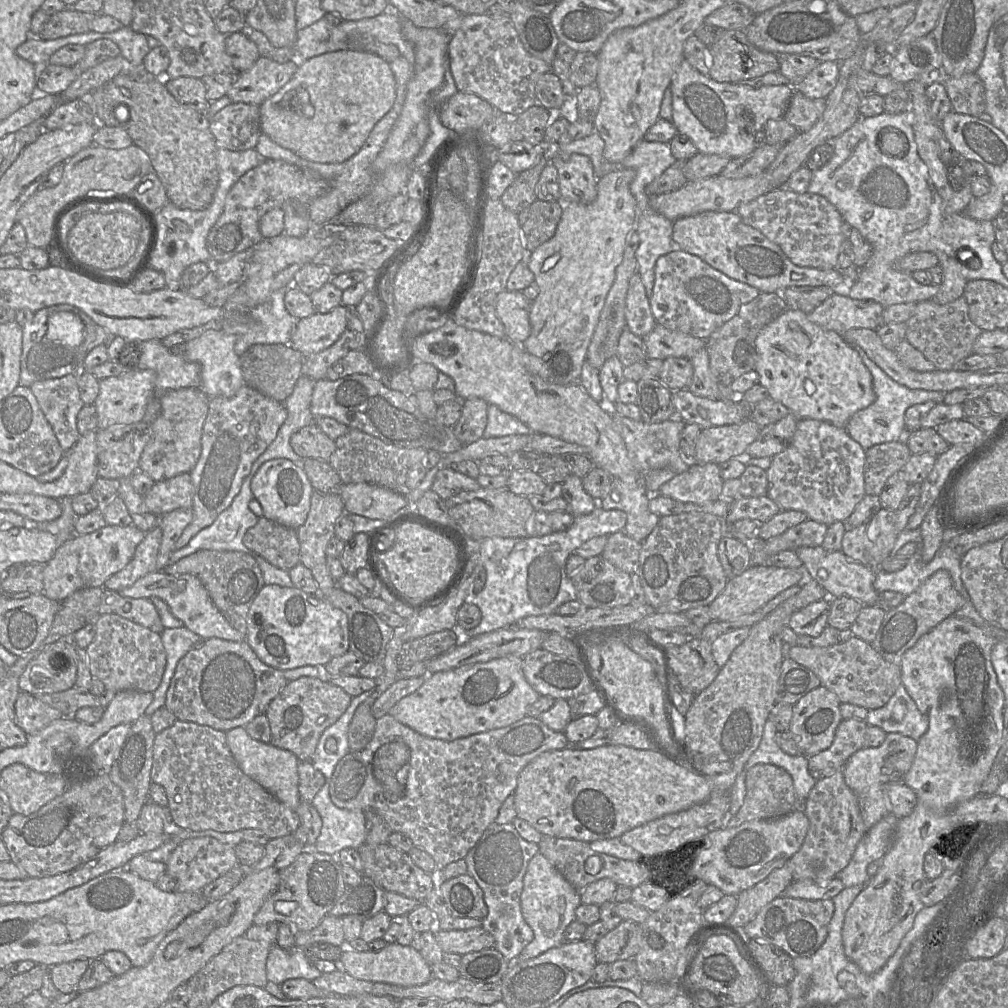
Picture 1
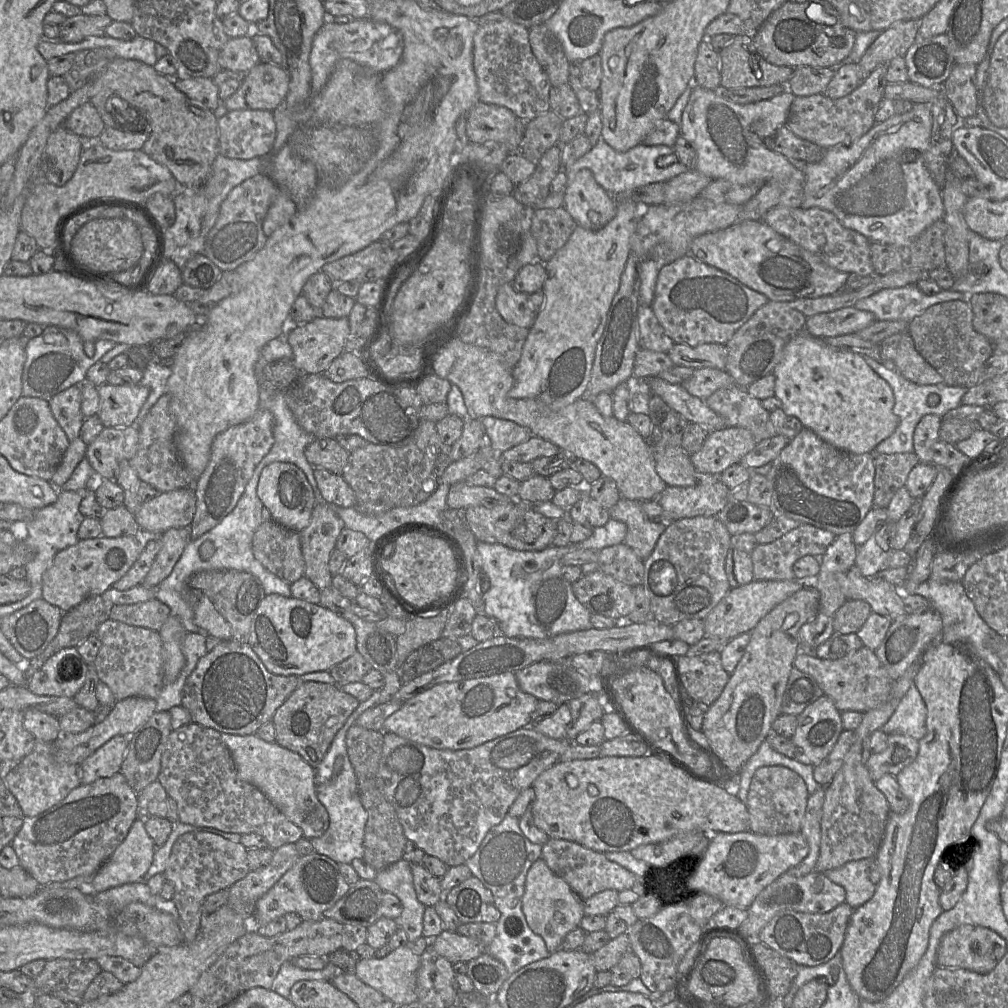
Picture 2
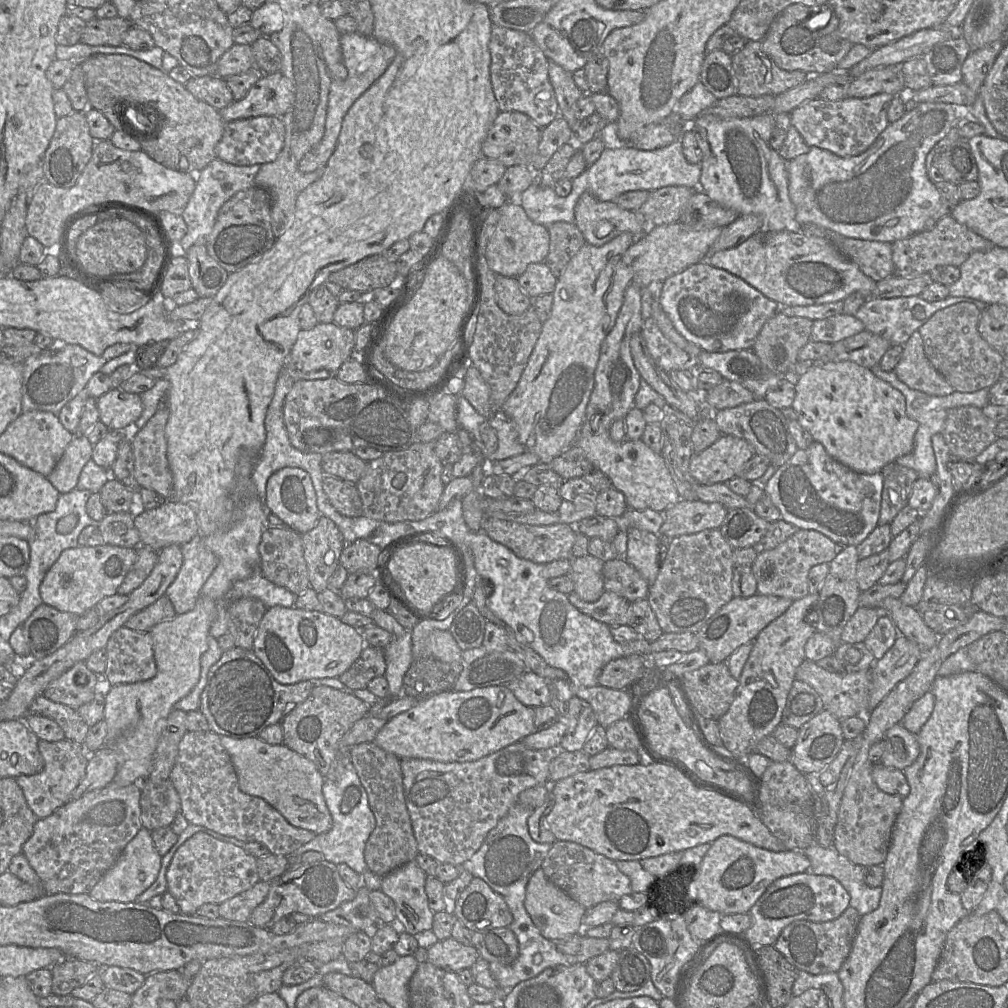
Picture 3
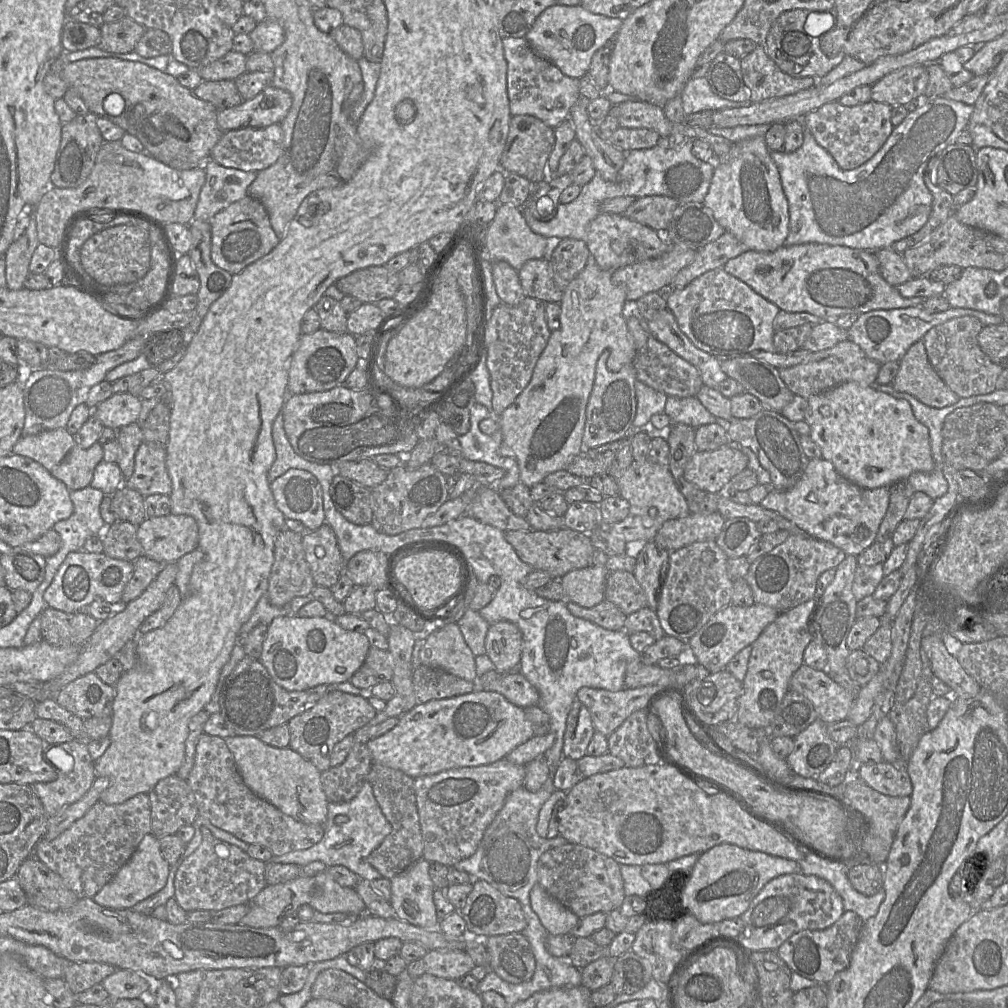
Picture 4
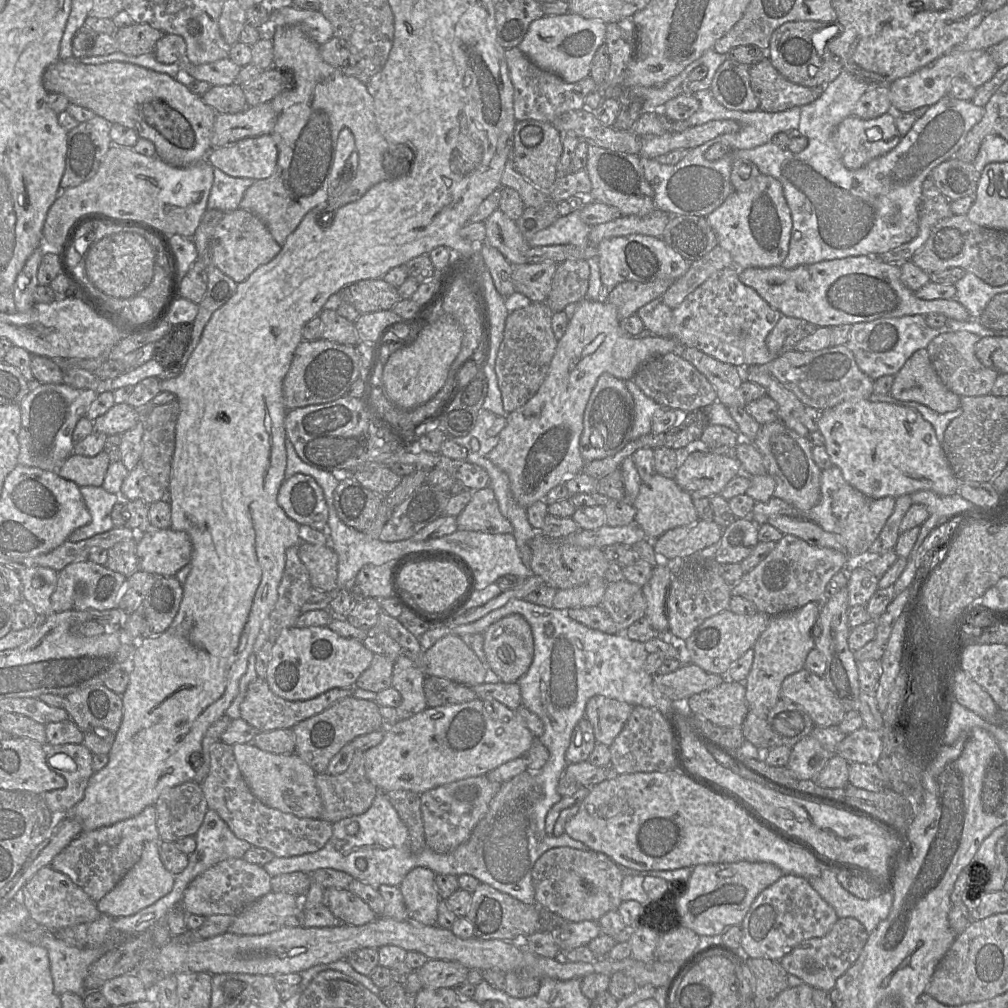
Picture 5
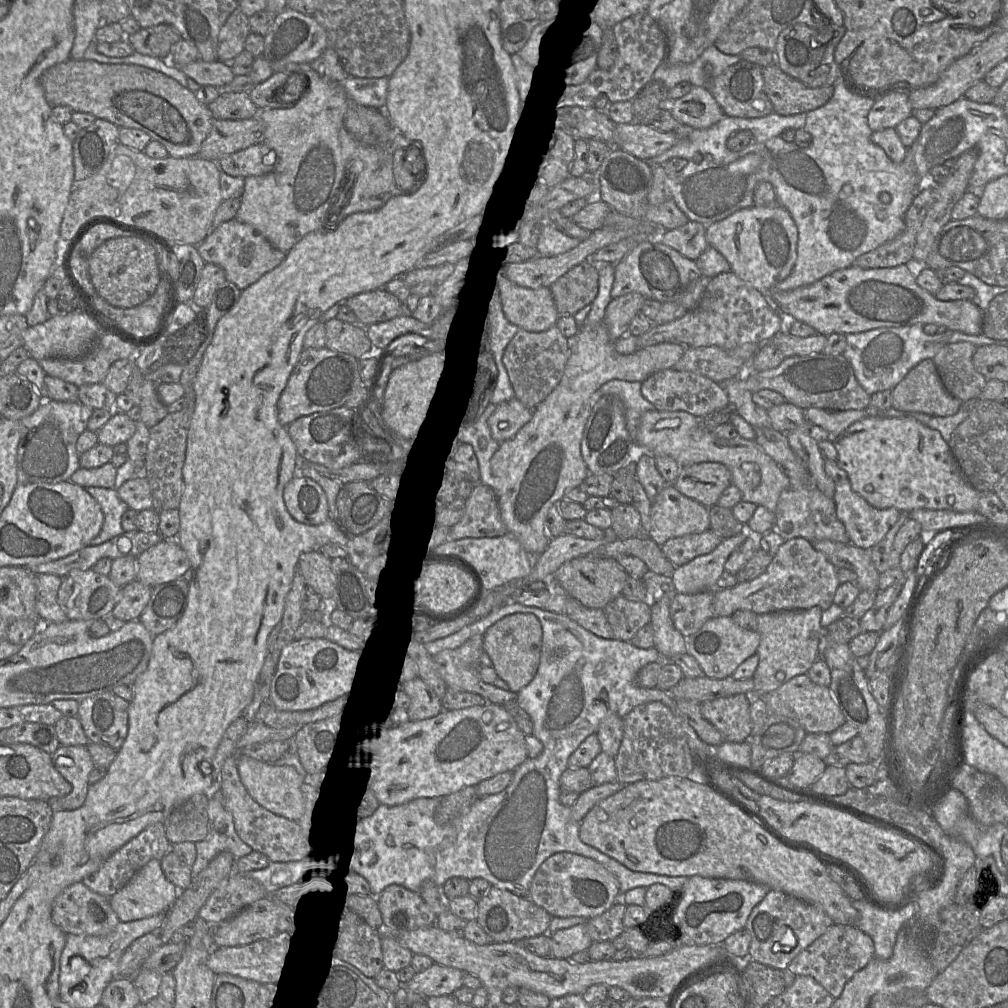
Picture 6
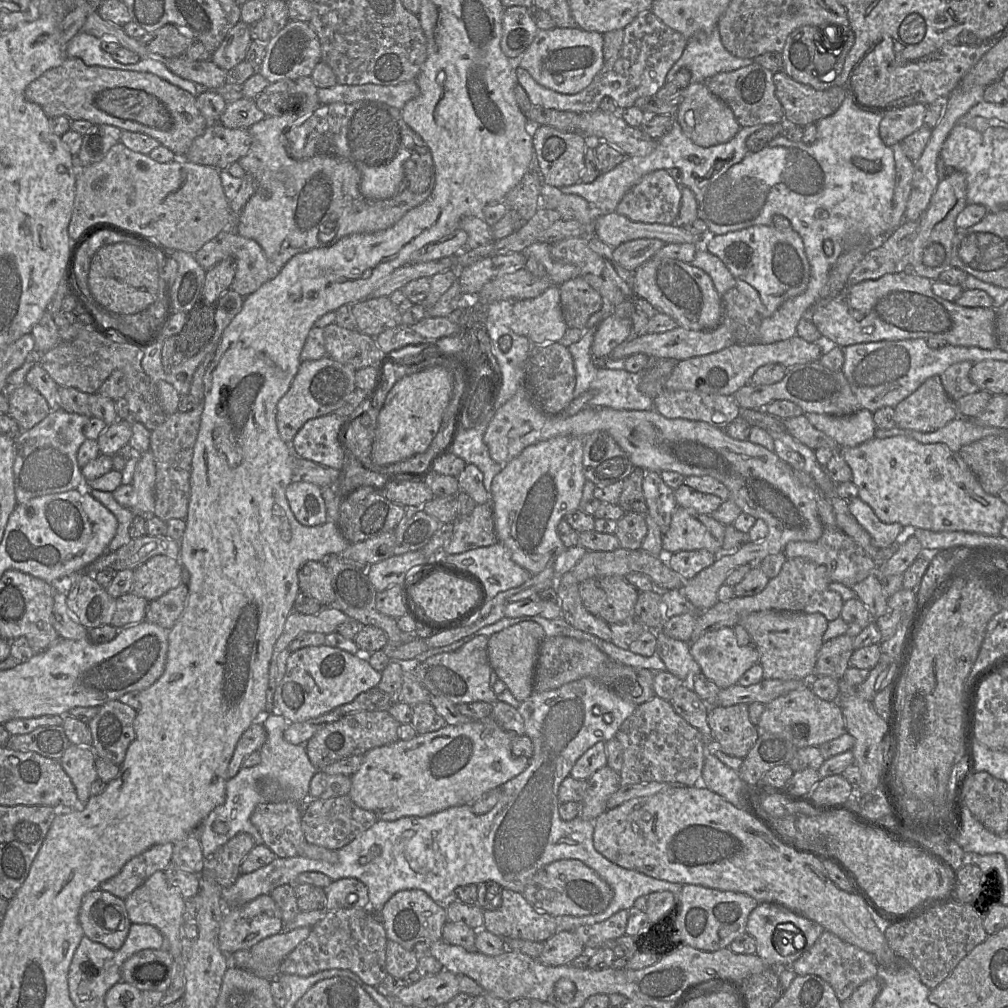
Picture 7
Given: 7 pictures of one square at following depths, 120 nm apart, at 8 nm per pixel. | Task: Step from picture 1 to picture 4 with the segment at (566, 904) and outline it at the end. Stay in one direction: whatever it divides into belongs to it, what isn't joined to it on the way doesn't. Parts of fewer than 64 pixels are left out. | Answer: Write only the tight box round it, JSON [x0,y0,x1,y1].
[530,883,580,935]

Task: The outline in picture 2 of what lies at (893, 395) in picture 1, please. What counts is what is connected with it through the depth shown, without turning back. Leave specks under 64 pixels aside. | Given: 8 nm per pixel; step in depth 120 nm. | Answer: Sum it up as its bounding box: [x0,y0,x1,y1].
[863,356,968,454]

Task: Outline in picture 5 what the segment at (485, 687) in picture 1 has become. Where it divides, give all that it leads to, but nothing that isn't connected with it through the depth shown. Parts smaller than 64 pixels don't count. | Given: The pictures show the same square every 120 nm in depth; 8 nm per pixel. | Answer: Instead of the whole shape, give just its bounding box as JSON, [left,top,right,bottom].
[365,700,535,794]

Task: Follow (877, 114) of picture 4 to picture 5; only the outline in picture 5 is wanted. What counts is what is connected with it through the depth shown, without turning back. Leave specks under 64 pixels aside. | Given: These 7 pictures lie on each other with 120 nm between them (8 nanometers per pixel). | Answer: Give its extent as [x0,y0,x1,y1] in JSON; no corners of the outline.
[834,113,901,170]

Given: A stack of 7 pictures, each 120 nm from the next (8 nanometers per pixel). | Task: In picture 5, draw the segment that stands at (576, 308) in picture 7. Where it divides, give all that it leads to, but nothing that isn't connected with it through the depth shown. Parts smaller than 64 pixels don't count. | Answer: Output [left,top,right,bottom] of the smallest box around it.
[546,260,590,312]

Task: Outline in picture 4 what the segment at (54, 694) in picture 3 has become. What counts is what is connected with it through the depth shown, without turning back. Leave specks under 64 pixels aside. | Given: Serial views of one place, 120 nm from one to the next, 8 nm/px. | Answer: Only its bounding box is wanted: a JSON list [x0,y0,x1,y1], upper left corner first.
[54,672,115,720]

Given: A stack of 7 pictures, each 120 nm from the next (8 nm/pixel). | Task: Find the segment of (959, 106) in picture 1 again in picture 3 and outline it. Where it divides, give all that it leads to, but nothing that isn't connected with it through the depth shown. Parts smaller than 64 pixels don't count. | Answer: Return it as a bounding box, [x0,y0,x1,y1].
[961,39,1004,92]

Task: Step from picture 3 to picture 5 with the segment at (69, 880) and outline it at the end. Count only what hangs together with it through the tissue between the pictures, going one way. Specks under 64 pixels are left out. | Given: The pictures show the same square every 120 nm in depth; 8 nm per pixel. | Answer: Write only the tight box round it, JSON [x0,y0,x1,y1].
[50,805,160,902]

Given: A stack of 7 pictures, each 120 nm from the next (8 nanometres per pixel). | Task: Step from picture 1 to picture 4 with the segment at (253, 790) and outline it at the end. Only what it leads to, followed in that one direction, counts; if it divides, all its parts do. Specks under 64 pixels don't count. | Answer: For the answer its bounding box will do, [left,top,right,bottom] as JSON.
[186,732,324,856]

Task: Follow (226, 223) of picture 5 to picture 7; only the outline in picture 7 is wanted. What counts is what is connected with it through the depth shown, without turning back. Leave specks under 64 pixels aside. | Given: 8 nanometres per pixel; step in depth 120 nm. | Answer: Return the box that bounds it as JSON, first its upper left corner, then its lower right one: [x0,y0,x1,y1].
[194,230,281,297]

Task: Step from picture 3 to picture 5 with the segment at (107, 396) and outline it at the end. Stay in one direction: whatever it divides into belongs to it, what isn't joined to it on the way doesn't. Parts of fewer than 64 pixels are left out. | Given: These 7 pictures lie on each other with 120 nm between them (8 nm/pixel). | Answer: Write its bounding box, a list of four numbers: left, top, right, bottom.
[94,403,140,436]

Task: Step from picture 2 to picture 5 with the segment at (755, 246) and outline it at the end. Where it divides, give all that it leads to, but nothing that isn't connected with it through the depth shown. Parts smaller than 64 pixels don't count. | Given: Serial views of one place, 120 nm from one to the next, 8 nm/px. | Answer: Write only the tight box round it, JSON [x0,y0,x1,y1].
[739,256,969,327]

